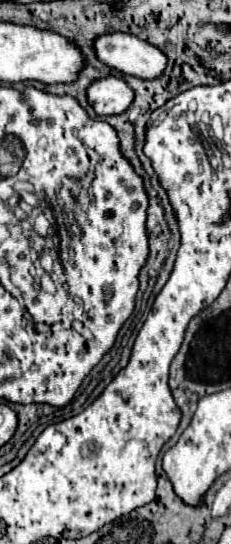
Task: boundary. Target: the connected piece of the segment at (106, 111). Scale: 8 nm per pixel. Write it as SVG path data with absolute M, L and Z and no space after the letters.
M110 75L88 87L88 101L98 115L120 115L132 105L134 91L124 79Z

